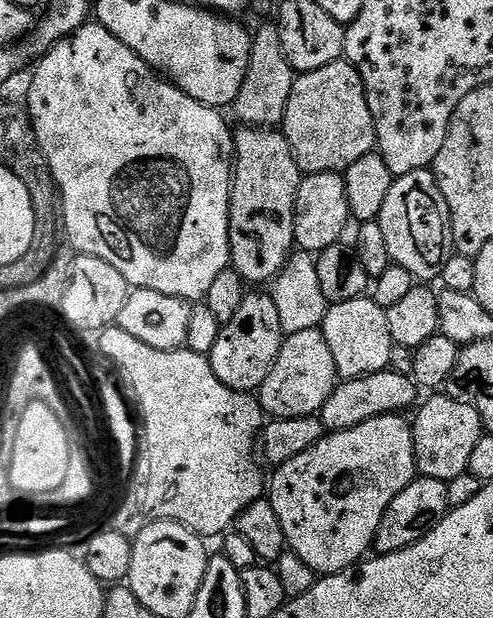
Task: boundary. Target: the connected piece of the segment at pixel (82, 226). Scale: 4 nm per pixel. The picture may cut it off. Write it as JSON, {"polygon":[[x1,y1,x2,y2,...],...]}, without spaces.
{"polygon":[[98,21,83,23,73,35,58,41,35,67,36,72,28,83,26,112,60,193,64,206,63,230,67,242,72,243,79,254,102,257,102,261,114,265,114,269,126,277,129,288,154,289,158,293,189,301,203,300,210,293,210,284,218,278,218,273,229,270,232,261,230,205,234,174,234,131,228,128,227,121,220,116,223,114,202,101,194,101,194,97,161,77,150,65,146,65,146,61,142,61,142,57,138,57,138,53,134,53,134,49,122,45,122,41,118,41,118,37,114,37,114,33,110,33,110,29]]}

